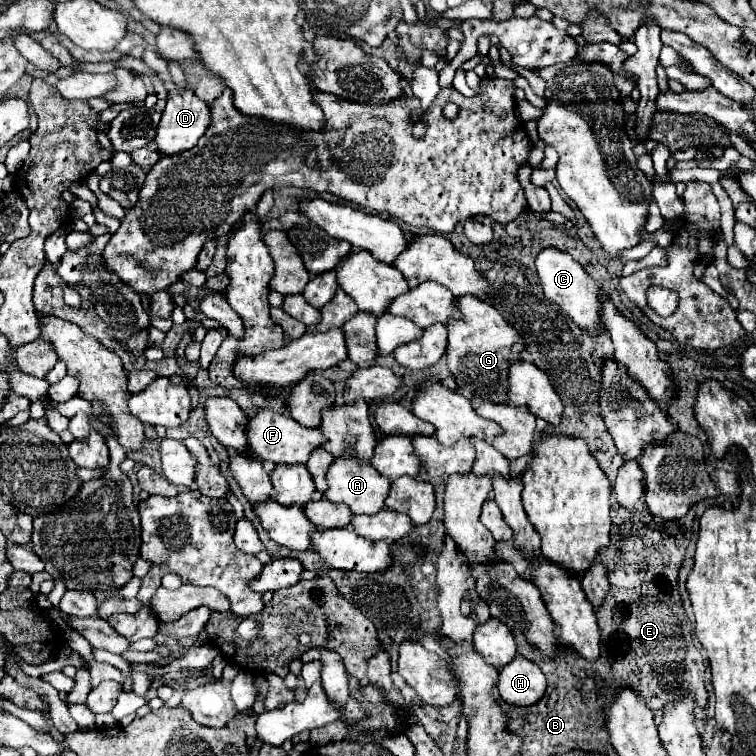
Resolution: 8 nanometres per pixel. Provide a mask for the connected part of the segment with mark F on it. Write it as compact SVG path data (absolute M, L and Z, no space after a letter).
M259 409L257 411L257 415L249 421L247 439L249 439L251 451L261 461L271 461L275 465L279 465L279 463L305 465L309 455L311 455L311 451L315 451L315 449L319 449L323 445L321 429L307 429L307 427L299 425L293 417L273 413L271 409Z

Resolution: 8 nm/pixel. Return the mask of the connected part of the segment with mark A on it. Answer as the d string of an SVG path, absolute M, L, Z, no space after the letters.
M351 453L333 461L327 473L327 483L329 483L329 489L325 497L333 503L345 503L355 515L379 513L385 507L383 501L387 497L387 489L391 489L391 481L387 477L381 477L373 465L361 465Z

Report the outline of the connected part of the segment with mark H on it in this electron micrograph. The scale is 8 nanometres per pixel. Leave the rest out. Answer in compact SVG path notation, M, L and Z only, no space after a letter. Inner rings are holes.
M521 655L499 669L497 689L501 699L509 705L529 707L533 703L539 703L545 687L545 675L541 673L541 669Z

